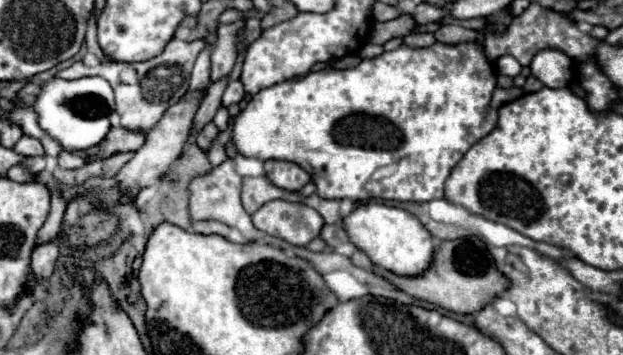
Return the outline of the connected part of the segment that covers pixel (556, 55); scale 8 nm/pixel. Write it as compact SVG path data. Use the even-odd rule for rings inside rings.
M558 49L540 51L530 63L532 75L546 87L566 87L574 77L576 63Z

